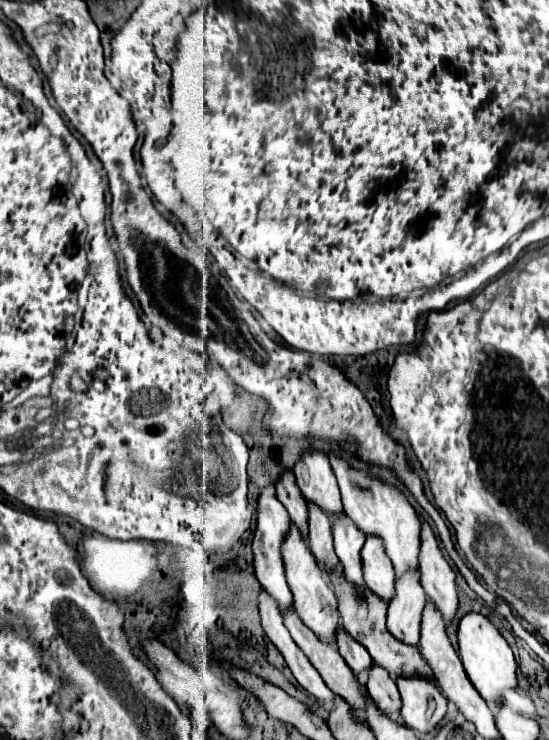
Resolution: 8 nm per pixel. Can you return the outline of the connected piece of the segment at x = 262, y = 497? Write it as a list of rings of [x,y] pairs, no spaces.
[[[266,485],[260,495],[258,495],[258,505],[256,505],[258,517],[256,517],[256,531],[254,531],[254,539],[252,539],[252,555],[254,555],[254,575],[256,579],[264,585],[264,589],[278,601],[280,611],[292,607],[294,599],[292,593],[288,589],[286,577],[284,577],[284,565],[282,565],[282,555],[280,555],[280,545],[284,541],[284,535],[288,531],[288,523],[290,517],[284,509],[284,505],[278,501],[276,497],[276,489],[274,485]]]

